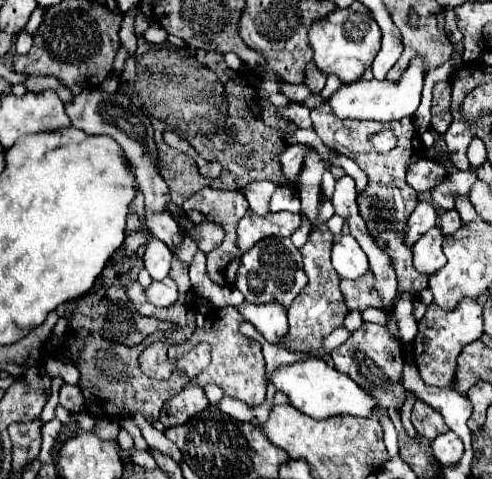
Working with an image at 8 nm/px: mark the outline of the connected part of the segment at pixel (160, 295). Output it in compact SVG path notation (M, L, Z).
M169 276L163 282L153 282L145 292L147 292L149 302L155 306L171 306L179 296L177 284Z

